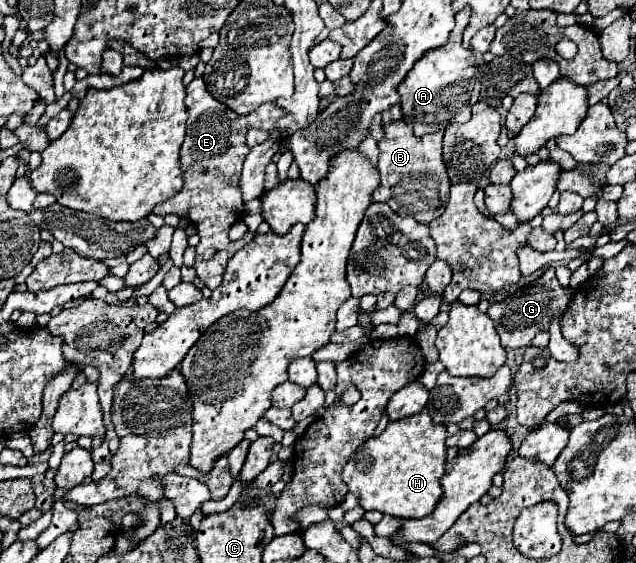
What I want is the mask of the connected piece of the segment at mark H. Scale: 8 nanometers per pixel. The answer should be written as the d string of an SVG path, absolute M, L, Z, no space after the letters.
M424 409L412 417L388 423L380 437L368 439L348 459L342 479L350 493L358 497L364 511L380 511L402 519L422 519L436 507L442 487L440 477L446 463L446 427L430 419Z

